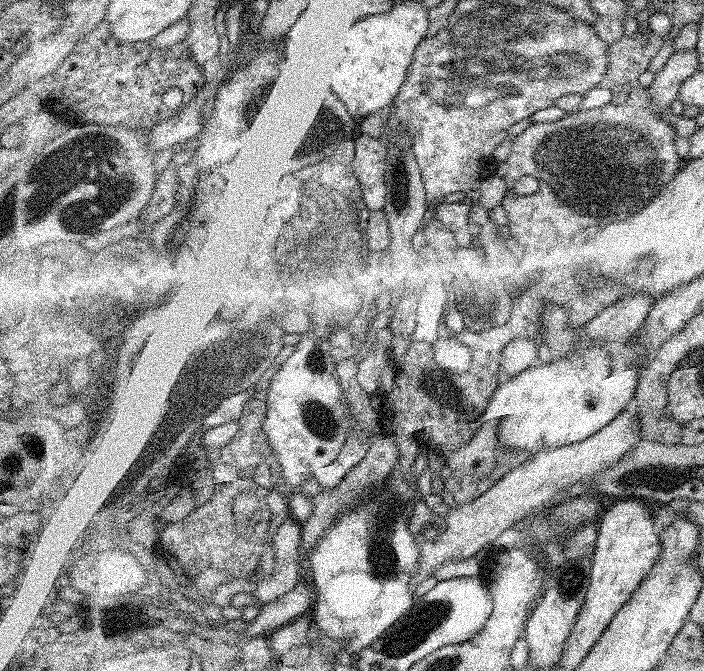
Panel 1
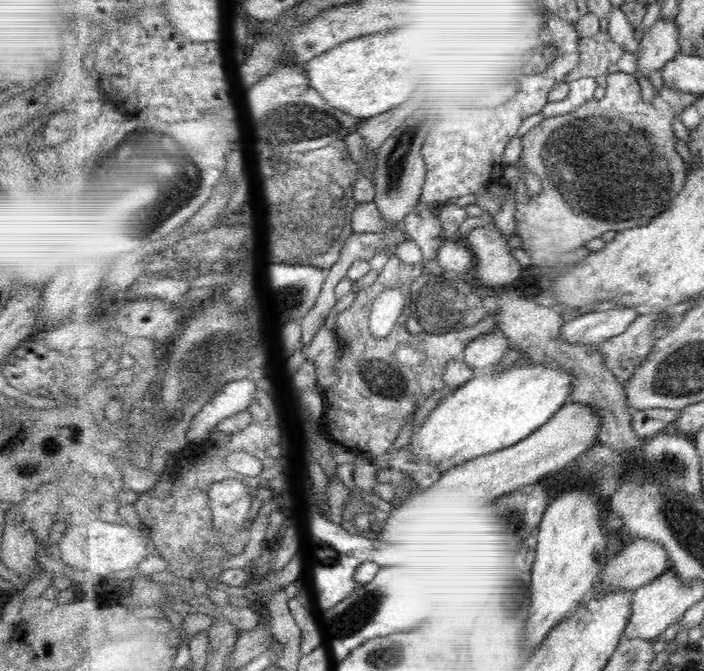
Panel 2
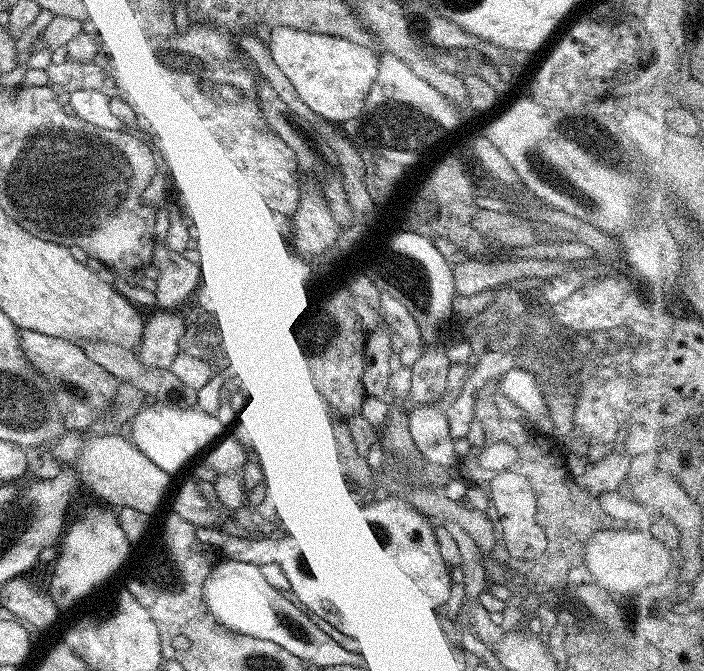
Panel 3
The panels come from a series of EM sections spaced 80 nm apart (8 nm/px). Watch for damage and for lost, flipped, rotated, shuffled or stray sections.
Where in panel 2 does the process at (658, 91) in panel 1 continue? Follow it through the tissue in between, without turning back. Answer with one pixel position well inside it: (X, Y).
(662, 43)

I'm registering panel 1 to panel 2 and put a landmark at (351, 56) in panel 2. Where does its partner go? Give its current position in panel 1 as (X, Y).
(353, 45)

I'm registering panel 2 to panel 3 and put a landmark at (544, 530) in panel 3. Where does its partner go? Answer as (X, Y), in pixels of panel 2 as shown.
(200, 528)

